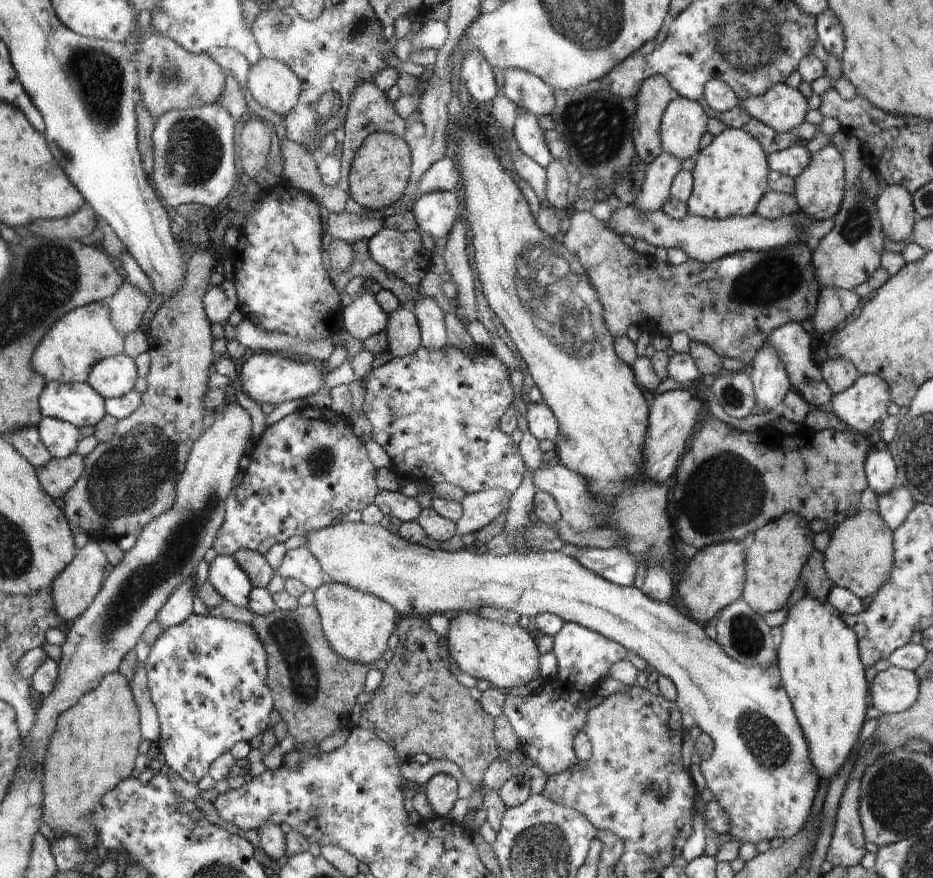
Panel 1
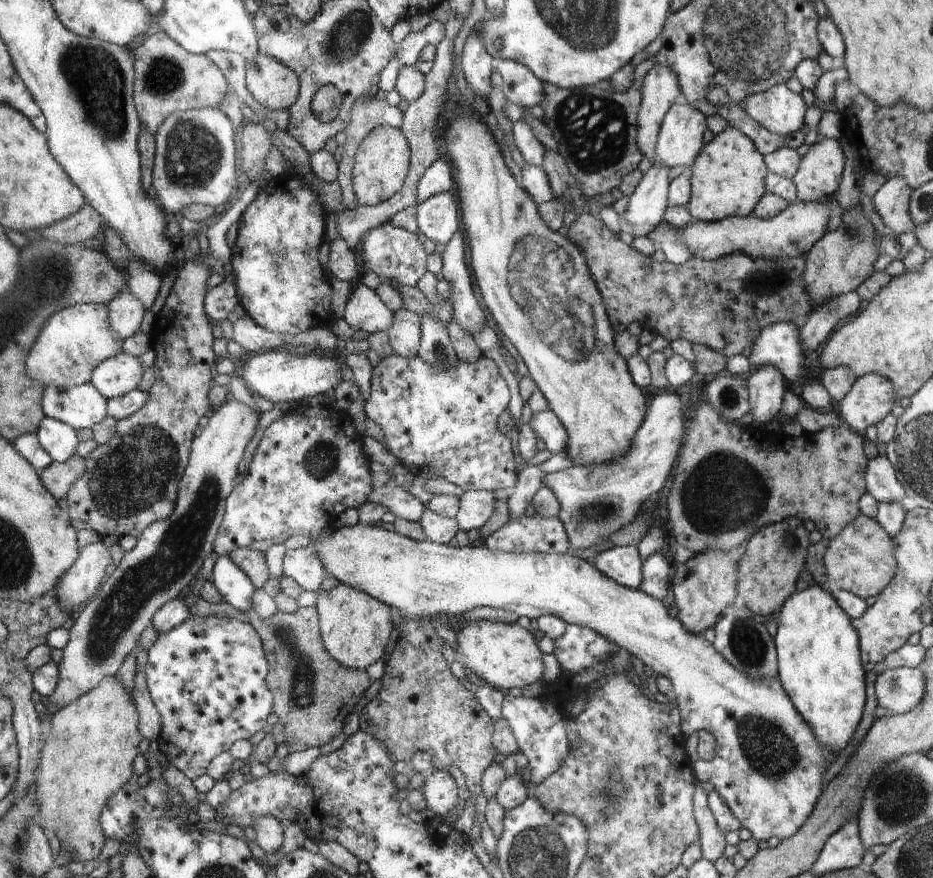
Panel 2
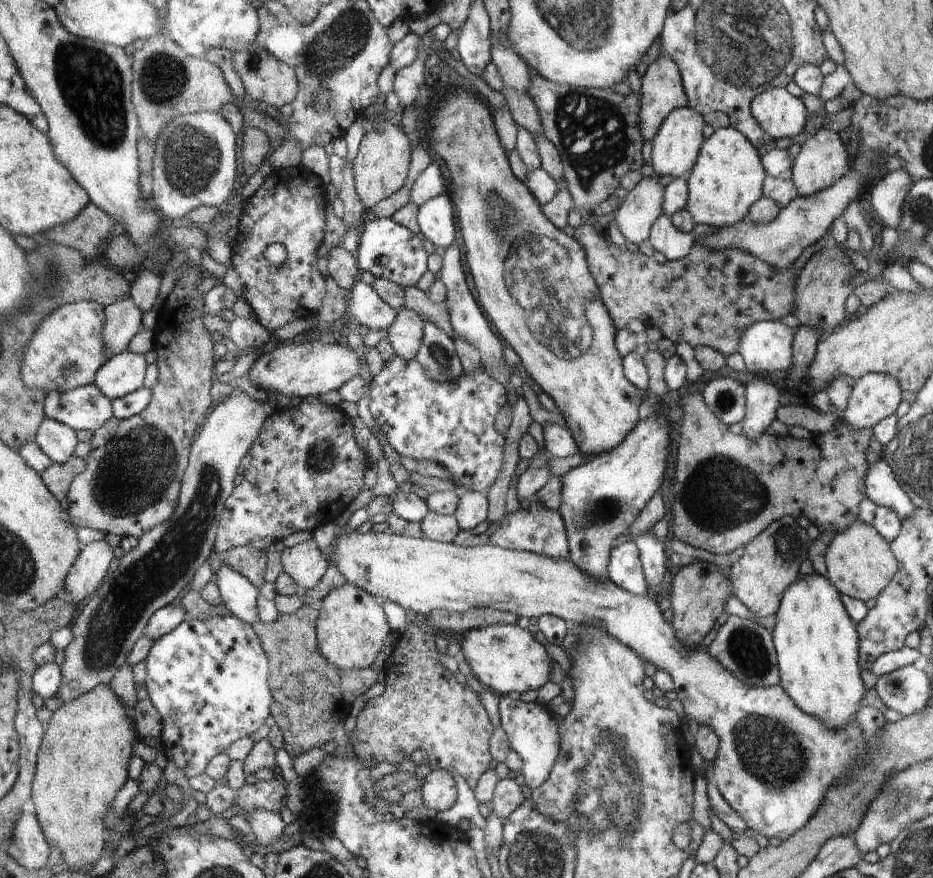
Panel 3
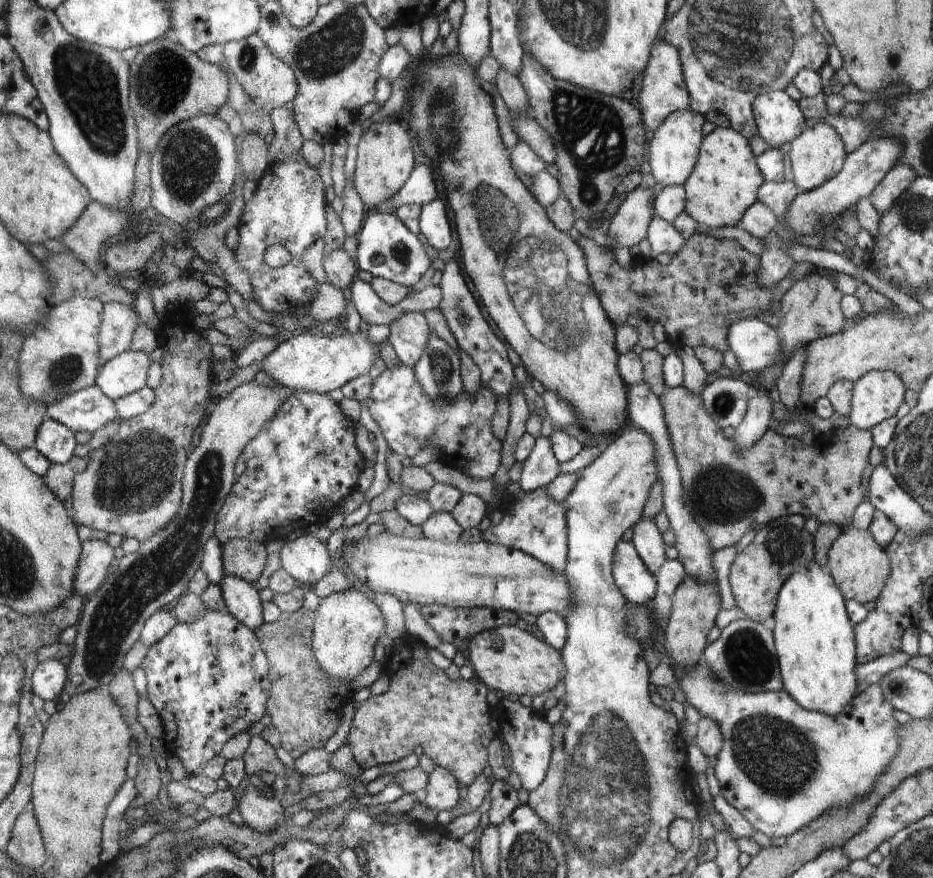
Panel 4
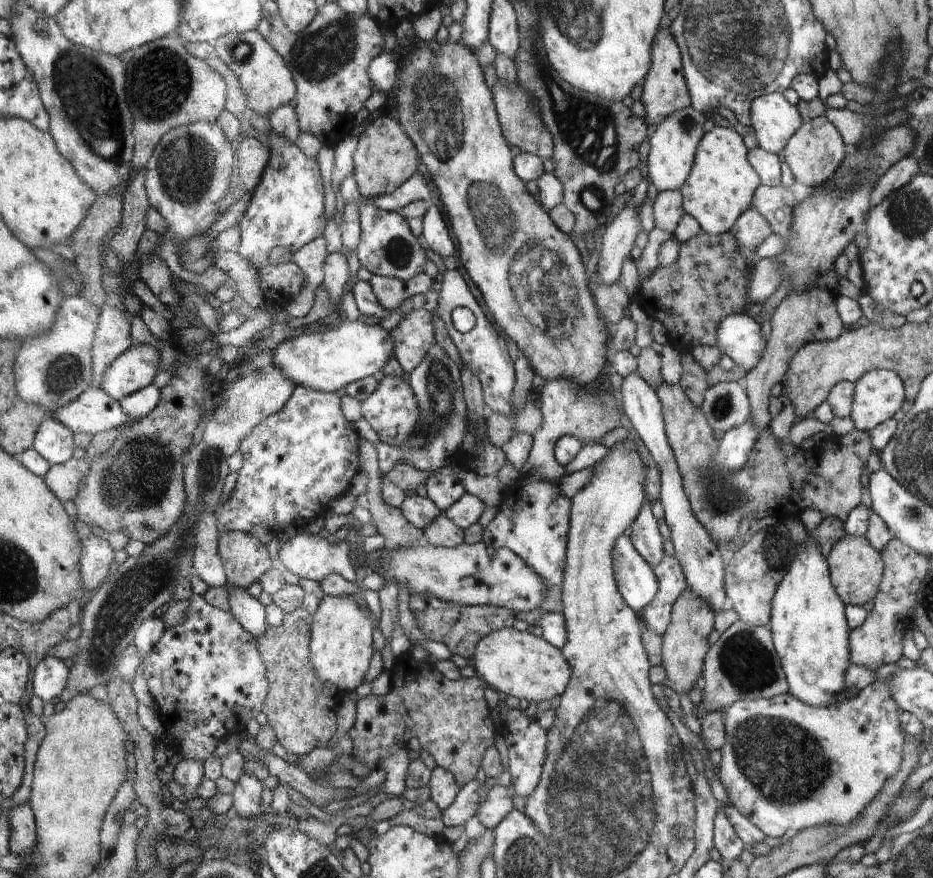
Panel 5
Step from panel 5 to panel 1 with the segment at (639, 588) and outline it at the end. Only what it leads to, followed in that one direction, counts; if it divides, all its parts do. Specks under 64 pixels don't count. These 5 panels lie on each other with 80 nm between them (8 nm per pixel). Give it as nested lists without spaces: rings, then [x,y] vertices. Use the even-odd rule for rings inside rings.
[[[584,547],[575,558],[594,574],[606,578],[608,582],[622,587],[634,586],[639,561],[624,548]]]

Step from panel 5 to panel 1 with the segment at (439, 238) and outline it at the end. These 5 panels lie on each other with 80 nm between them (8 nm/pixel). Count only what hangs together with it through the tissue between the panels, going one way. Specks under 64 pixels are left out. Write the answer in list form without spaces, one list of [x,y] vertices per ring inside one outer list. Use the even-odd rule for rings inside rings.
[[[450,191],[432,192],[418,197],[412,208],[418,228],[429,241],[449,237],[458,221],[458,198]]]

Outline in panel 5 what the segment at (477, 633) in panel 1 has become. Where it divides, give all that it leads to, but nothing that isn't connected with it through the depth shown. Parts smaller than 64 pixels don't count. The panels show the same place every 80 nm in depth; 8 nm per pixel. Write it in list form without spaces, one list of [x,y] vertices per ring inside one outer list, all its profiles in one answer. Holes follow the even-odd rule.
[[[514,627],[496,630],[478,642],[474,670],[488,688],[537,703],[562,696],[572,678],[572,668],[561,650],[551,646],[543,637],[532,636],[530,629],[516,632]]]

